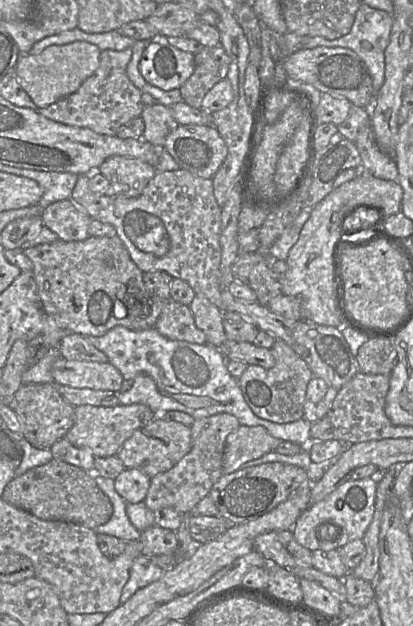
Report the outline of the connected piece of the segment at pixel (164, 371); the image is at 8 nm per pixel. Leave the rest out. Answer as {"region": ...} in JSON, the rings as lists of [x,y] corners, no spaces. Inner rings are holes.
{"region":[[[115,326],[100,337],[83,336],[94,347],[101,350],[122,374],[124,380],[133,380],[132,387],[120,394],[120,403],[130,405],[140,403],[152,408],[158,415],[178,410],[190,414],[195,419],[218,413],[234,415],[241,425],[262,426],[270,435],[297,444],[308,444],[307,453],[284,455],[271,451],[260,458],[242,464],[241,469],[268,462],[283,462],[312,470],[315,465],[310,458],[310,428],[313,423],[305,418],[290,423],[275,423],[259,418],[244,399],[237,378],[227,369],[227,358],[220,349],[208,344],[195,344],[172,340],[161,335],[155,327],[146,330],[132,330],[124,326]],[[187,396],[208,397],[213,403],[207,407],[193,408],[185,405]]]}

